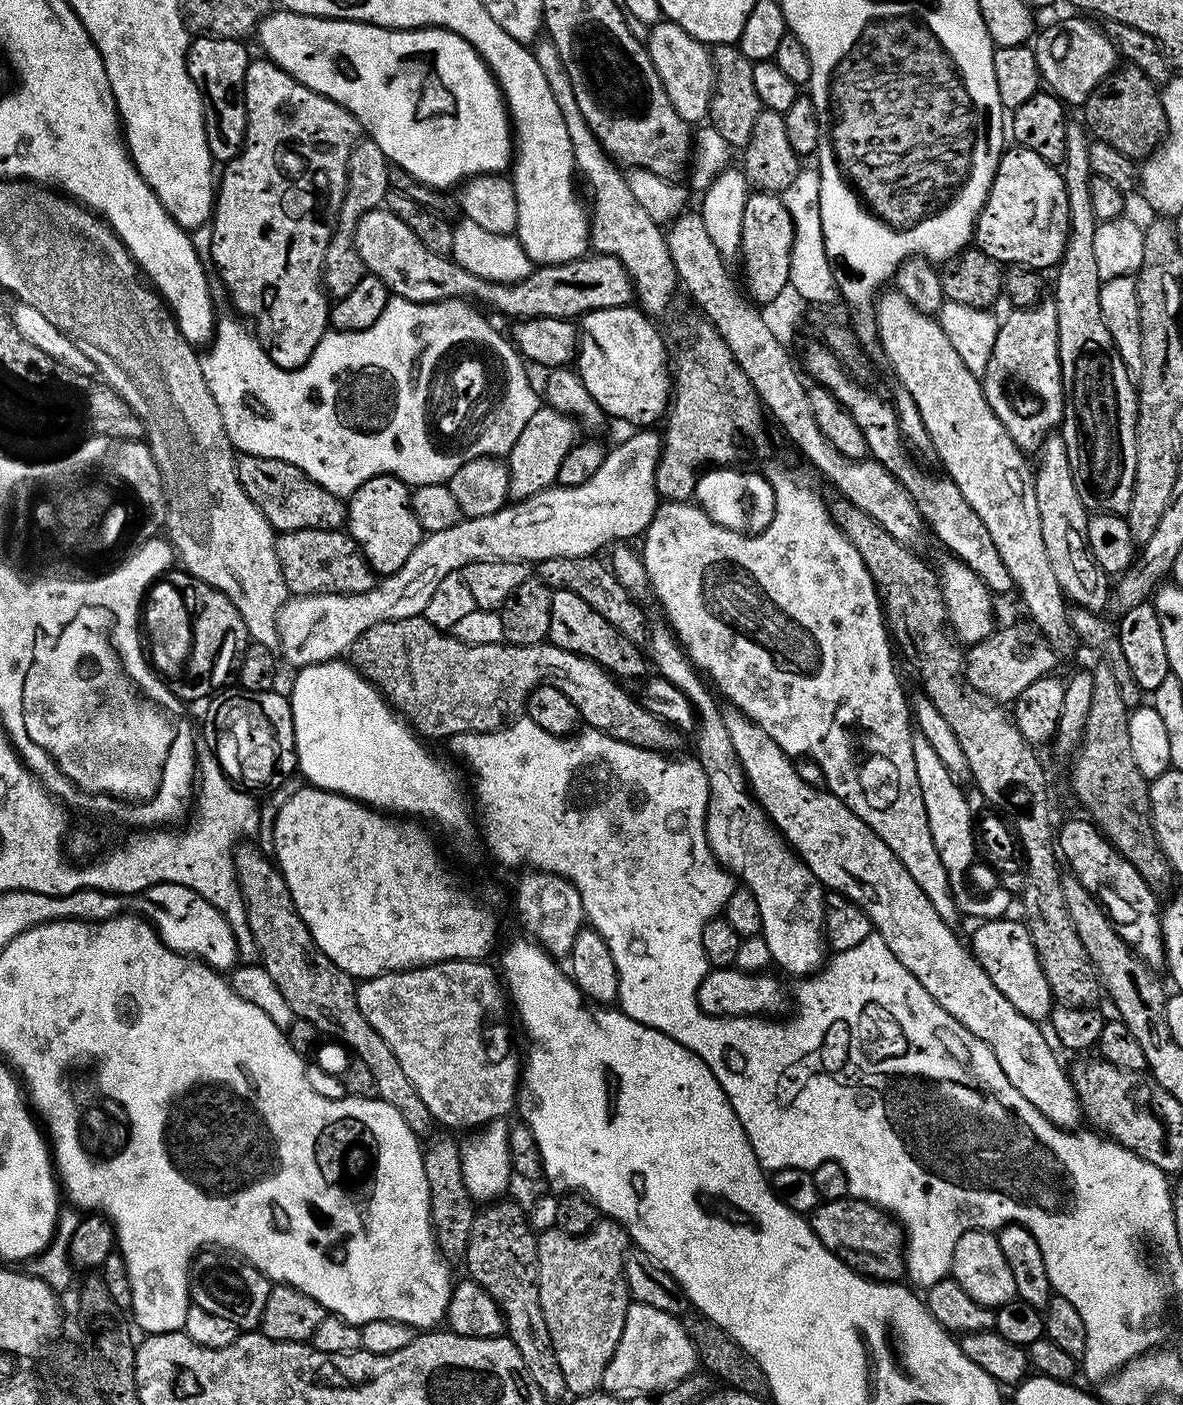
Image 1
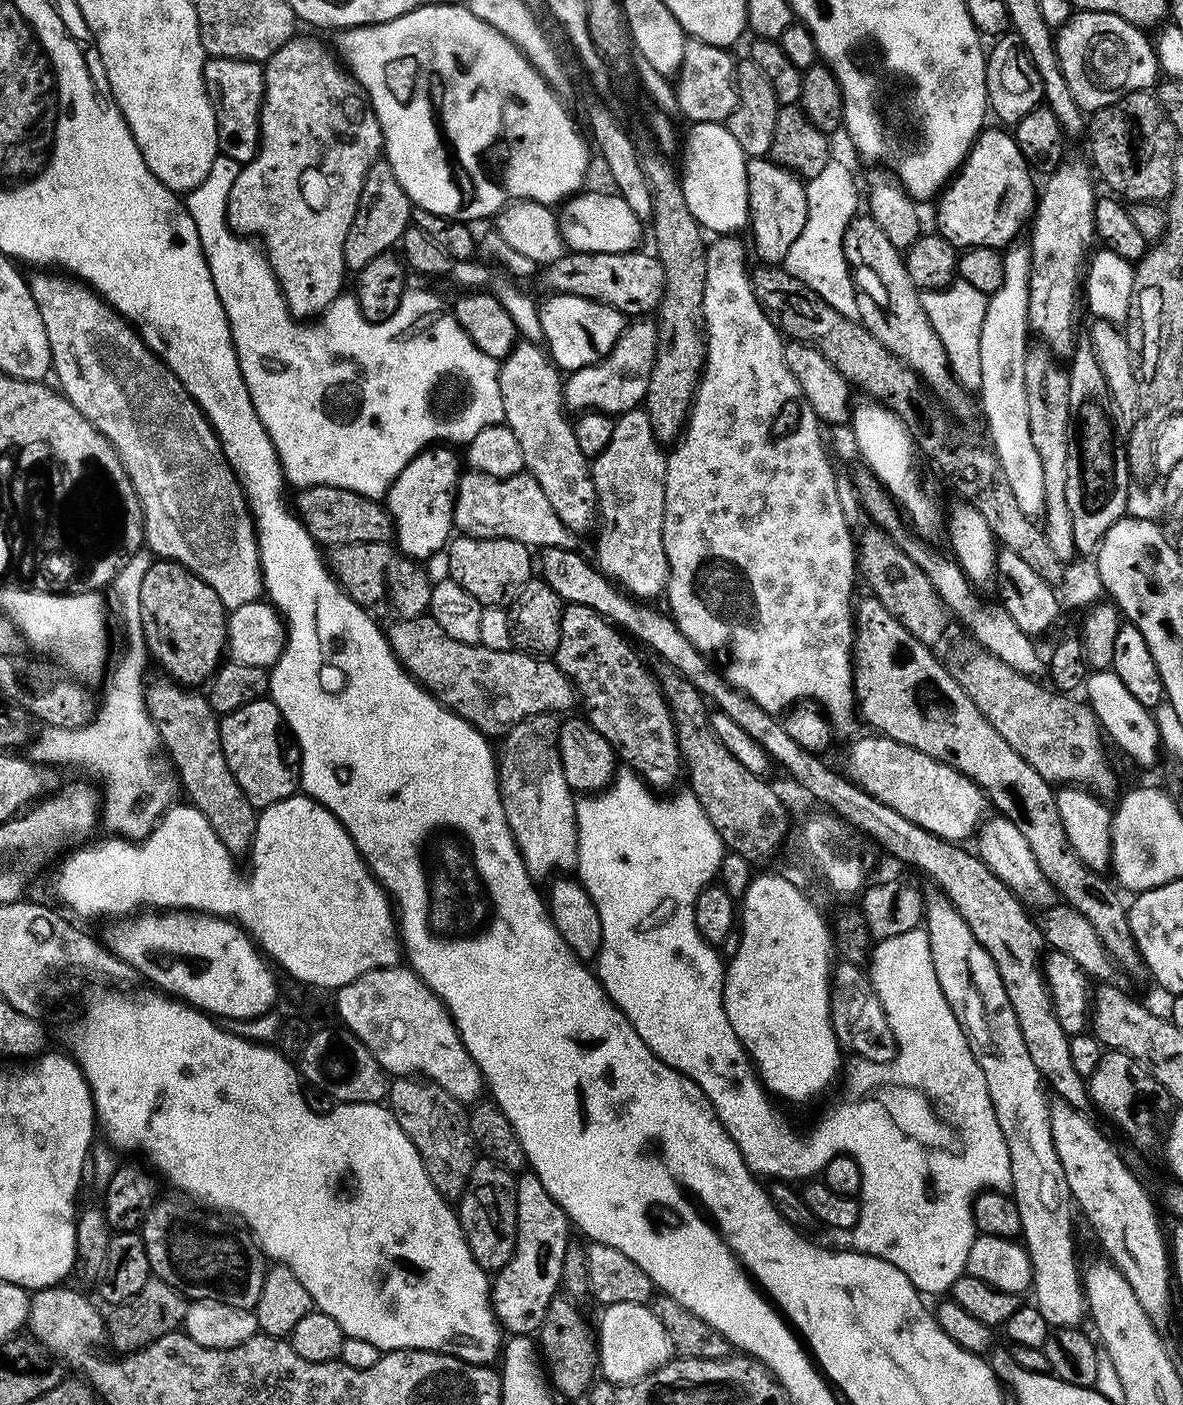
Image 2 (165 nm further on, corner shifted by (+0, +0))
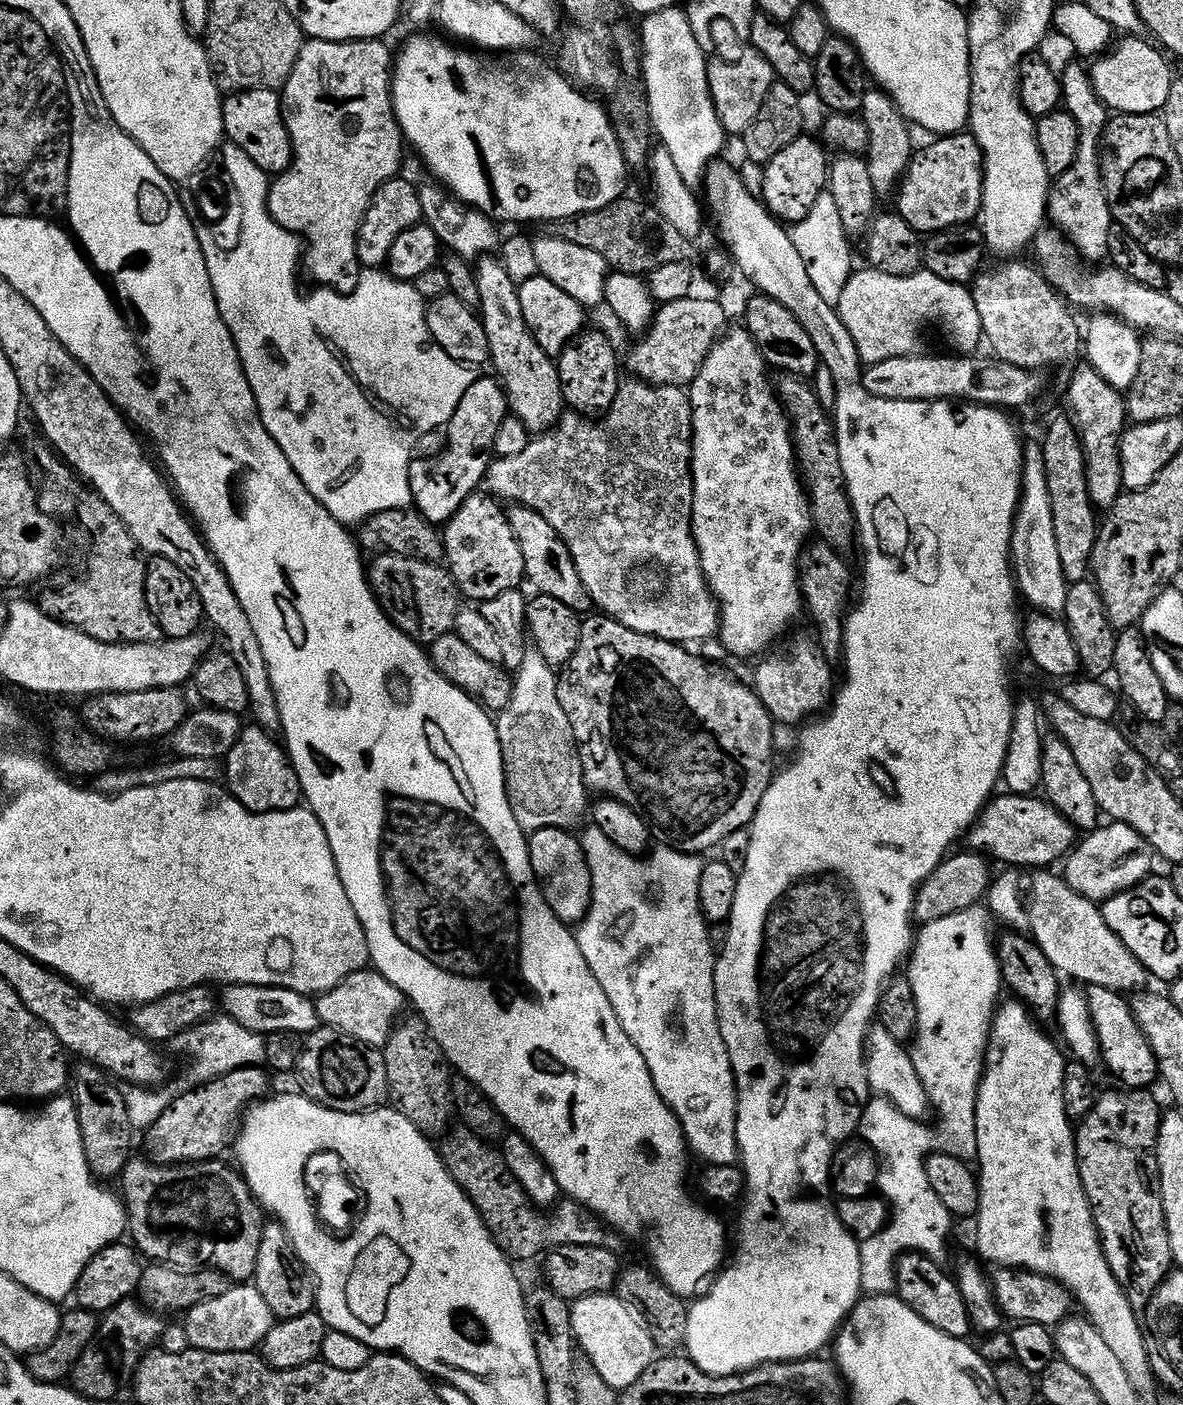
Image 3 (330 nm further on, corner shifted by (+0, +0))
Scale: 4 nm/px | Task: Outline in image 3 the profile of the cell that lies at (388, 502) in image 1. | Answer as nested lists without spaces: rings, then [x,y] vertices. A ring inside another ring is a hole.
[[[477,375],[476,380],[466,386],[466,394],[458,398],[458,406],[454,406],[454,414],[446,425],[448,437],[444,440],[444,448],[438,449],[433,456],[417,455],[408,464],[412,504],[432,525],[443,525],[454,510],[462,506],[464,499],[481,487],[484,472],[494,458],[494,434],[498,434],[498,426],[509,415],[509,410],[499,379],[487,375]]]

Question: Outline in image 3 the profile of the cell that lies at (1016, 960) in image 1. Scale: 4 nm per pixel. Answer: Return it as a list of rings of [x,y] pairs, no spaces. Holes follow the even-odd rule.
[[[1089,984],[1086,988],[1088,1017],[1096,1031],[1098,1056],[1114,1075],[1120,1076],[1125,1089],[1147,1089],[1158,1076],[1156,1056],[1142,1030],[1135,1021],[1129,1001],[1113,988]],[[1125,1000],[1125,1001],[1124,1001]]]

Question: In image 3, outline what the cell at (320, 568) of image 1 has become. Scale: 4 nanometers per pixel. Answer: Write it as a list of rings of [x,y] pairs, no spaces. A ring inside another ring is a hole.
[[[377,553],[371,560],[366,568],[369,587],[392,624],[422,646],[451,631],[460,595],[445,565],[394,553]]]

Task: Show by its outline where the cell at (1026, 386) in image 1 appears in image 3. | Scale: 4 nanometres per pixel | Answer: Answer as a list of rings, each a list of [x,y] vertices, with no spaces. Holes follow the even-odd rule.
[[[1068,64],[1064,72],[1062,68],[1059,77],[1062,107],[1074,118],[1074,126],[1078,126],[1080,137],[1074,162],[1070,162],[1066,171],[1051,181],[1046,216],[1085,261],[1100,262],[1107,257],[1108,235],[1114,227],[1112,211],[1108,208],[1100,181],[1100,135],[1108,121],[1110,109],[1098,98],[1085,65],[1083,68],[1080,64]]]

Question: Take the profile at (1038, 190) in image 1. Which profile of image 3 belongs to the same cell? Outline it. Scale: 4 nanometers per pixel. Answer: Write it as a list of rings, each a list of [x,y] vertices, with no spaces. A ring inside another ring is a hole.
[[[961,130],[951,134],[940,134],[929,139],[925,148],[917,147],[912,157],[908,159],[908,166],[895,193],[895,211],[907,222],[917,234],[938,232],[941,228],[955,228],[969,223],[968,220],[980,211],[980,200],[984,197],[984,170],[980,147],[971,131]]]

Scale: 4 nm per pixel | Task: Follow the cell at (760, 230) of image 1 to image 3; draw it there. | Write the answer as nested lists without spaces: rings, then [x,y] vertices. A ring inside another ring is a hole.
[[[801,134],[794,138],[794,142],[782,146],[782,150],[774,154],[774,158],[762,165],[761,172],[764,173],[760,176],[759,199],[781,222],[795,222],[806,218],[810,206],[814,206],[814,198],[818,198],[818,194],[825,191],[830,160],[827,155],[824,157],[825,145],[813,136]]]

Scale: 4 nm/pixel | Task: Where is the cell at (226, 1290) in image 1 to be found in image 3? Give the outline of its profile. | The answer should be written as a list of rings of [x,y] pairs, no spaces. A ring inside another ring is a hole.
[[[220,1158],[165,1168],[147,1159],[139,1159],[129,1159],[122,1171],[126,1228],[129,1233],[132,1231],[130,1240],[137,1253],[157,1264],[171,1264],[182,1272],[194,1272],[206,1267],[222,1273],[232,1282],[251,1281],[254,1262],[258,1258],[262,1209],[239,1171],[231,1163],[223,1164]]]

